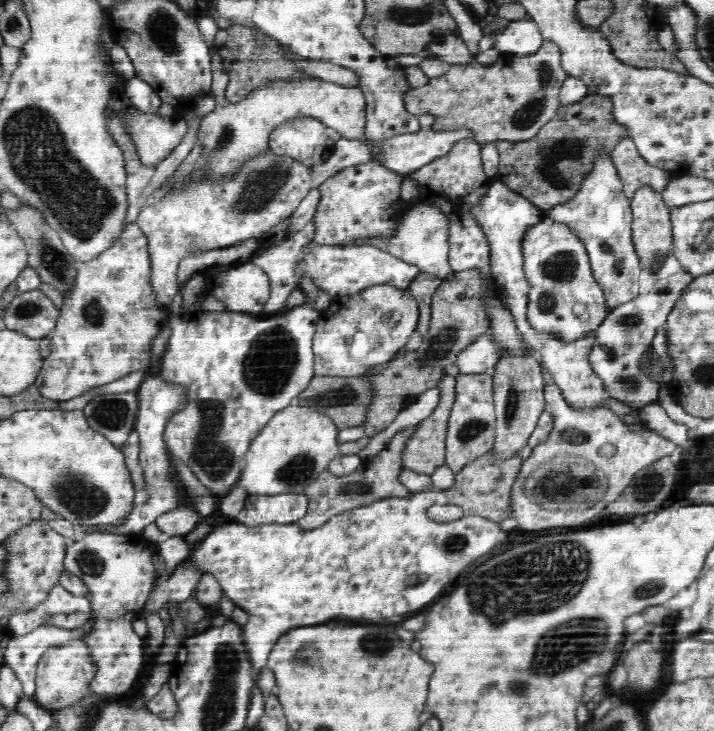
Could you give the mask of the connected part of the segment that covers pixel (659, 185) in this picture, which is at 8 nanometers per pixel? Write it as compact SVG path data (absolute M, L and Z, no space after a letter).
M632 137L622 138L610 155L623 182L623 191L630 199L642 184L662 193L672 178L668 171L649 165L640 155Z

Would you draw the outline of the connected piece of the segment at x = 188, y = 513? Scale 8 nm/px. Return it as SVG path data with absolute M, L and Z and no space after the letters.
M190 506L174 508L160 515L155 523L164 537L180 537L180 534L187 535L195 529L202 520L202 516Z

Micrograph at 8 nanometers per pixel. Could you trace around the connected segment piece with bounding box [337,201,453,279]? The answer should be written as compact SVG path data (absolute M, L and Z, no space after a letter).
M436 201L434 204L415 202L388 236L373 236L356 243L340 243L337 246L348 247L355 244L372 245L392 256L397 256L408 264L415 264L422 272L427 272L441 279L453 272L449 265L449 219L441 211L440 204L437 204Z

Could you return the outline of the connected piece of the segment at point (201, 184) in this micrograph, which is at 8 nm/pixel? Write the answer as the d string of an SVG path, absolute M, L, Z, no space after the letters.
M344 137L334 144L331 158L313 166L302 164L292 156L278 156L266 148L222 180L196 180L186 184L180 192L154 201L154 206L147 206L135 222L147 238L150 286L159 308L170 310L174 296L181 290L176 272L182 258L197 256L201 251L229 246L248 238L259 240L264 232L291 216L312 188L319 188L343 168L374 162L375 155L364 139Z

